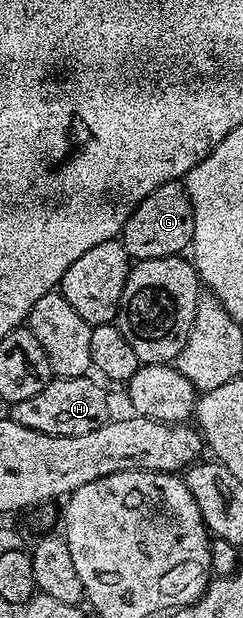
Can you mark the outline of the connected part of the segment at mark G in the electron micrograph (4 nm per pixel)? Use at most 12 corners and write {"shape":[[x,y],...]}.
{"shape":[[183,182],[158,185],[122,232],[136,261],[187,252],[194,209]]}

